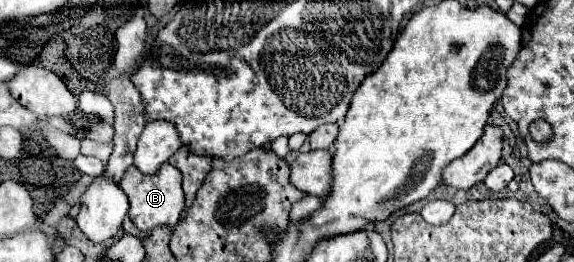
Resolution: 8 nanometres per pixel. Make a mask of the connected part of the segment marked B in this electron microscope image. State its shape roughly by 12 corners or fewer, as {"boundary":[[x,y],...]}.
{"boundary":[[131,165],[119,187],[139,231],[177,225],[185,207],[181,173]]}

